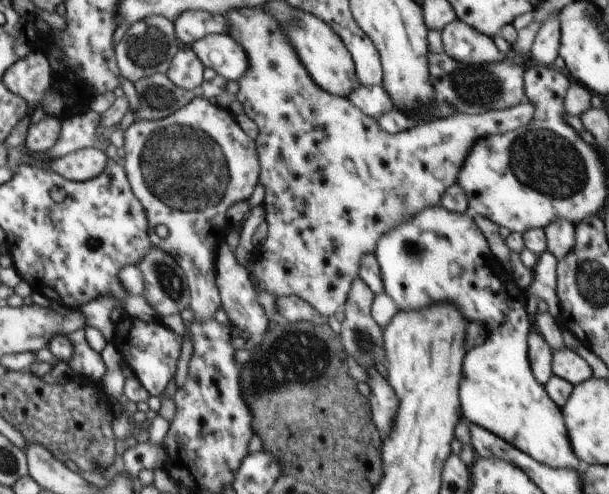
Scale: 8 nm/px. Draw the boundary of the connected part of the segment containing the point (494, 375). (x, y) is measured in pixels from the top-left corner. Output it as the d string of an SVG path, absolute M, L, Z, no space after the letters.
M440 204L427 207L410 221L383 235L374 254L380 264L384 292L393 298L398 311L417 310L441 300L451 300L463 308L469 320L481 320L487 330L484 344L468 350L463 359L460 403L464 418L547 466L576 471L583 469L582 460L571 446L560 406L537 382L531 370L528 336L533 322L526 309L527 294L519 288L510 273L499 265L481 229L475 224L472 213L457 214L445 210Z

